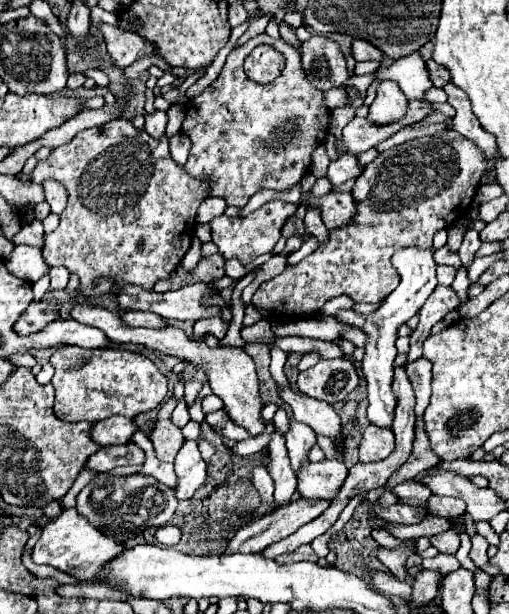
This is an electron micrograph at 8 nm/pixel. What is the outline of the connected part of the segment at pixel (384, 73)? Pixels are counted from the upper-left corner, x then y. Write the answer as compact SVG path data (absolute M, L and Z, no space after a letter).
M412 52L410 56L396 60L390 68L380 70L376 78L398 82L400 90L408 96L408 100L424 100L424 94L434 86L426 62L422 56L418 56L418 52Z

